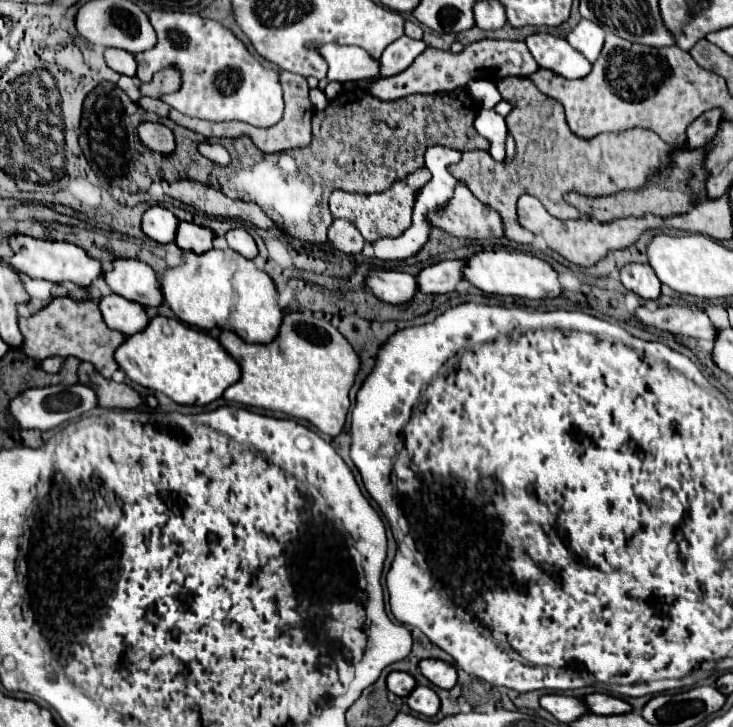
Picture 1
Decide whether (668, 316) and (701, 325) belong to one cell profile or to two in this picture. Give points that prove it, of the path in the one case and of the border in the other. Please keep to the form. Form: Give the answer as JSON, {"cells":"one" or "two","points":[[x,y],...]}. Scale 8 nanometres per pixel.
{"cells":"one","points":[[685,315]]}

